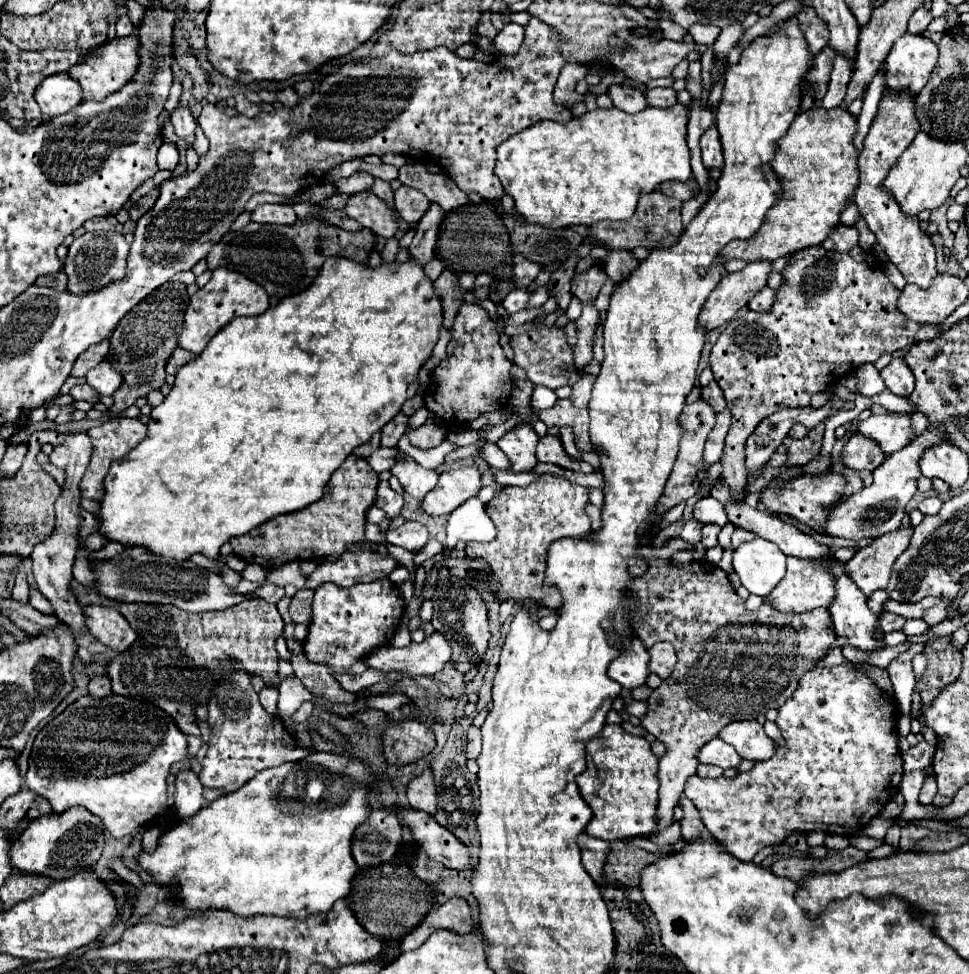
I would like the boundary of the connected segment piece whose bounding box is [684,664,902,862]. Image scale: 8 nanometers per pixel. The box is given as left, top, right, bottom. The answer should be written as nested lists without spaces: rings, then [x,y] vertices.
[[[848,664],[834,666],[832,670],[815,667],[802,676],[794,696],[778,710],[776,724],[786,738],[784,748],[778,748],[770,760],[756,762],[750,772],[740,772],[736,778],[690,776],[684,796],[694,802],[714,838],[744,862],[750,862],[768,844],[782,844],[792,830],[820,830],[838,836],[862,834],[860,830],[900,790],[902,756],[898,750],[896,718],[896,704],[886,704],[884,692],[864,672],[852,670]]]

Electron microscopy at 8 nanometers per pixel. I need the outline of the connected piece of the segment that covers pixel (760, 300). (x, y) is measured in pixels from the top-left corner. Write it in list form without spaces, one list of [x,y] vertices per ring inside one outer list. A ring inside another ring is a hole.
[[[762,288],[762,292],[758,292],[752,302],[748,304],[750,310],[770,310],[774,304],[774,290],[772,288]]]

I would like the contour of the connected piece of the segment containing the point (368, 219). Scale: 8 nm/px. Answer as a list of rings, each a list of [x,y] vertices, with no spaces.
[[[371,191],[352,194],[346,208],[346,216],[360,222],[364,228],[370,228],[374,234],[392,238],[400,232],[398,216],[384,200],[380,200]]]

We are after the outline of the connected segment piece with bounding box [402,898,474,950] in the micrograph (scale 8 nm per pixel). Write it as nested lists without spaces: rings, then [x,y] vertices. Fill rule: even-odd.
[[[450,898],[444,904],[436,904],[426,914],[426,920],[422,920],[422,924],[418,924],[418,928],[414,928],[414,932],[410,932],[402,940],[402,950],[418,948],[432,932],[436,932],[440,928],[454,930],[456,934],[472,932],[474,920],[472,920],[470,904],[464,898]]]

